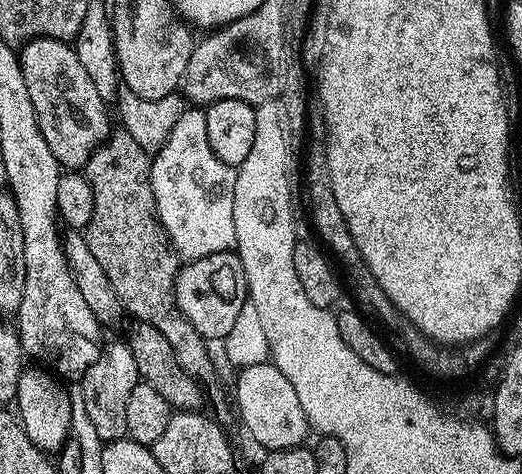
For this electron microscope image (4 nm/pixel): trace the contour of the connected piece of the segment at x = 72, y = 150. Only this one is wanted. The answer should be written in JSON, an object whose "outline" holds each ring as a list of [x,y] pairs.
{"outline":[[[32,38],[19,47],[18,57],[26,88],[30,91],[30,104],[34,104],[34,116],[38,116],[38,128],[42,128],[42,137],[46,139],[46,145],[50,147],[50,152],[54,152],[65,171],[79,171],[90,160],[91,154],[107,141],[113,129],[114,122],[108,119],[109,103],[98,96],[89,73],[82,68],[81,61],[67,41],[56,38]]]}

